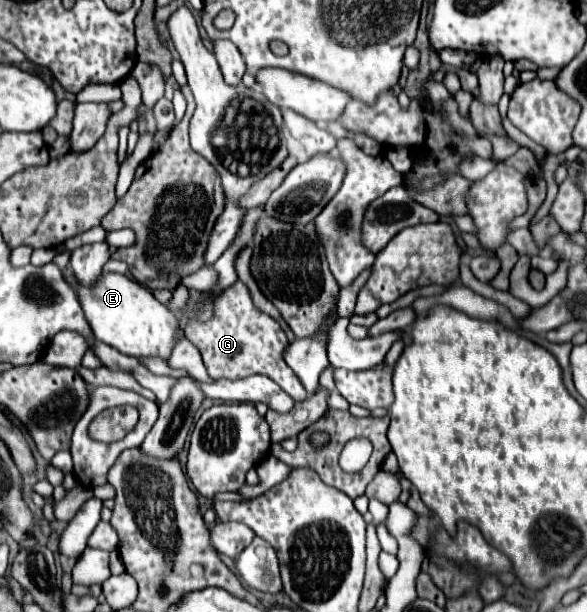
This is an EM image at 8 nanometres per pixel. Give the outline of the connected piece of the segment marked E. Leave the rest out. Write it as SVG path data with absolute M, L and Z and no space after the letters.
M70 267L64 269L64 275L66 275L66 283L76 287L80 307L96 339L132 357L162 357L162 359L170 357L176 343L174 335L176 335L178 319L160 301L154 299L150 289L142 287L132 277L120 273L102 273L98 277L98 283L94 283L92 287L82 287L74 279Z

